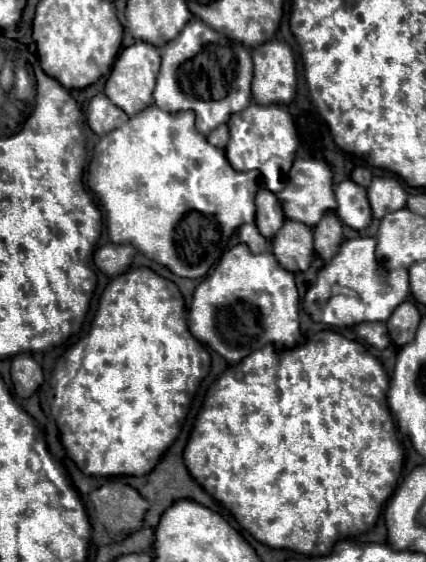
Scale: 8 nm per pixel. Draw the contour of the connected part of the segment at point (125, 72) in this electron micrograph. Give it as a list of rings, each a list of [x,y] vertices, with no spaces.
[[[137,41],[135,45],[127,47],[119,59],[113,65],[113,71],[105,83],[105,95],[119,107],[123,109],[127,115],[135,115],[139,111],[143,111],[145,107],[149,107],[153,103],[153,87],[155,87],[155,77],[159,71],[159,51],[153,45],[147,45],[145,41]]]

